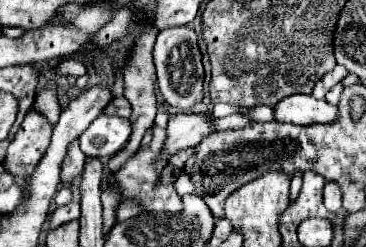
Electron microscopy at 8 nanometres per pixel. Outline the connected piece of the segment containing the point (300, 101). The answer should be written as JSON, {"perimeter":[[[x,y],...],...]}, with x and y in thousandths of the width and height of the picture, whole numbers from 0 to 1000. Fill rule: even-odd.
{"perimeter":[[[831,381],[781,389],[760,421],[749,421],[743,445],[760,494],[792,502],[896,502],[902,486],[923,486],[918,429]]]}

